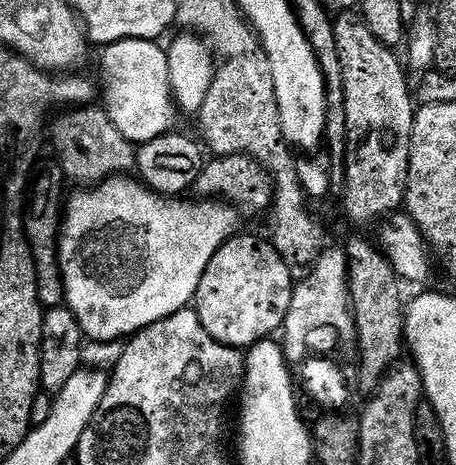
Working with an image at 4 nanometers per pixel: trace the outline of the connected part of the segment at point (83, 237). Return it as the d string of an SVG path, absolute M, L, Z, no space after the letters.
M117 176L93 185L91 188L80 188L76 195L69 197L66 202L66 211L62 223L60 236L60 271L64 276L64 296L67 309L78 320L80 329L83 330L85 339L94 342L118 342L131 339L133 336L161 322L163 318L169 318L185 309L195 299L198 292L198 284L206 272L212 257L218 253L220 247L237 233L236 225L242 221L236 207L227 205L219 200L195 200L196 202L184 202L188 200L169 200L161 196L155 190L148 189L143 181L132 176Z

